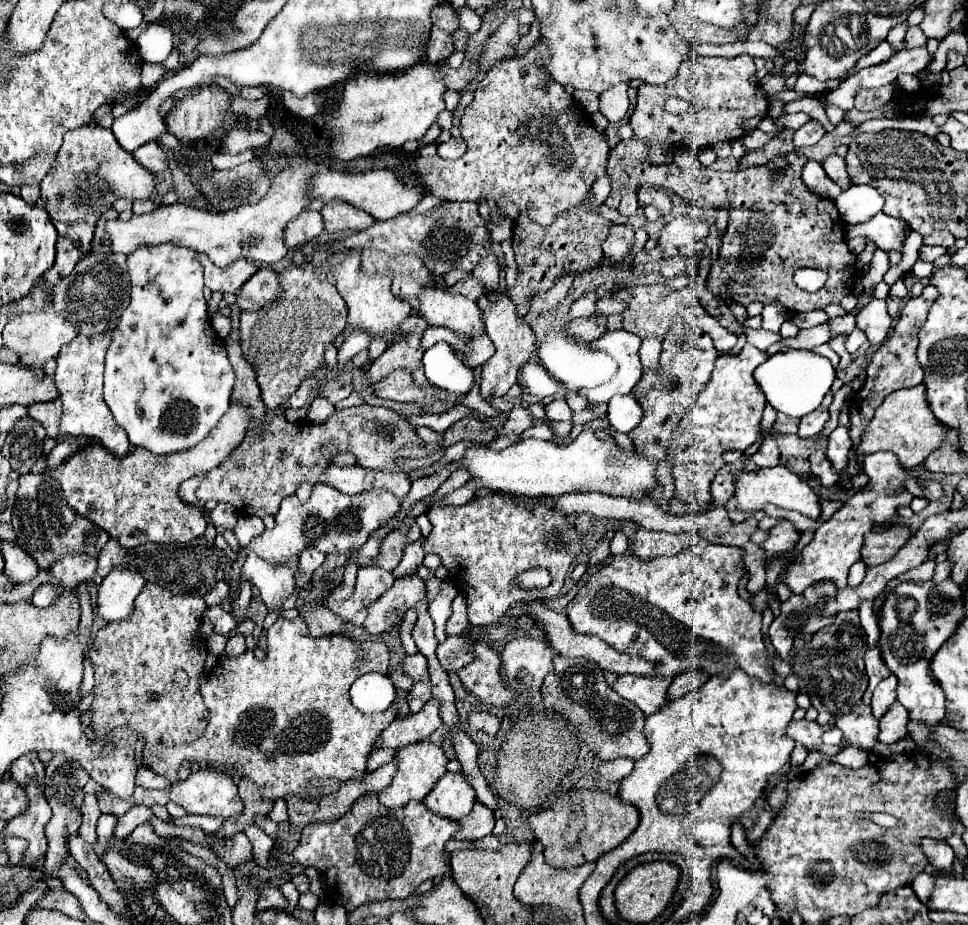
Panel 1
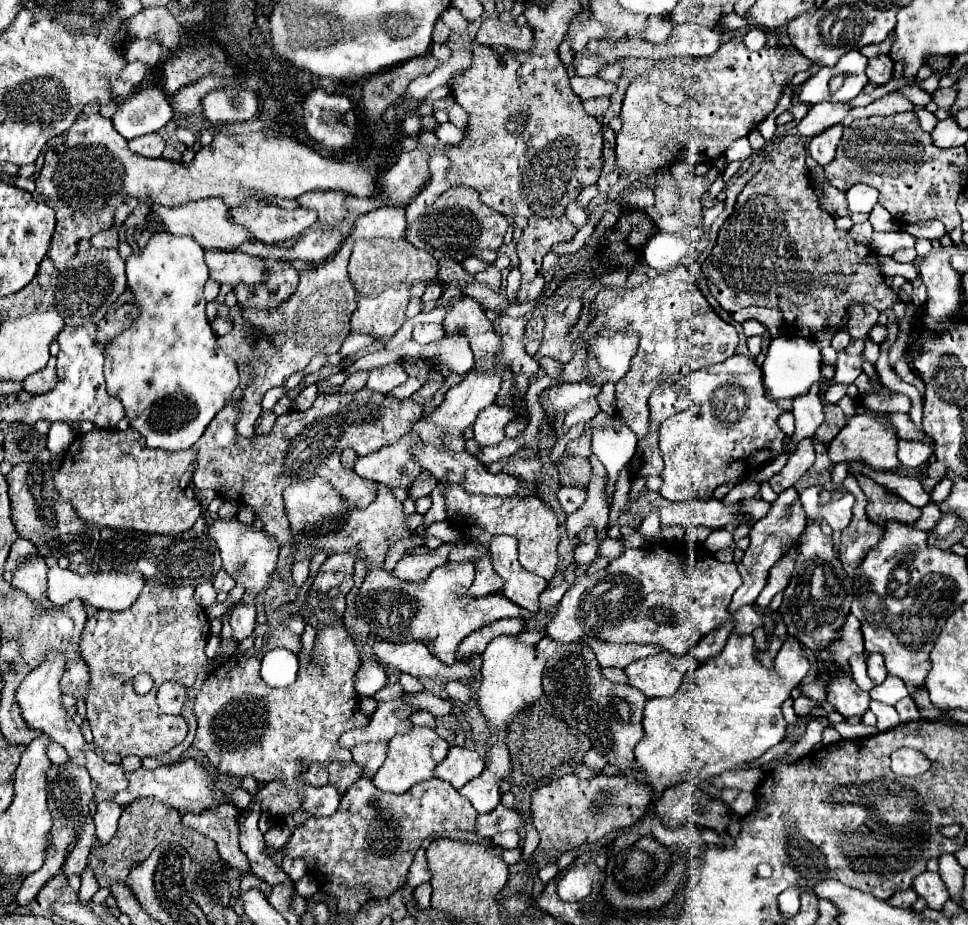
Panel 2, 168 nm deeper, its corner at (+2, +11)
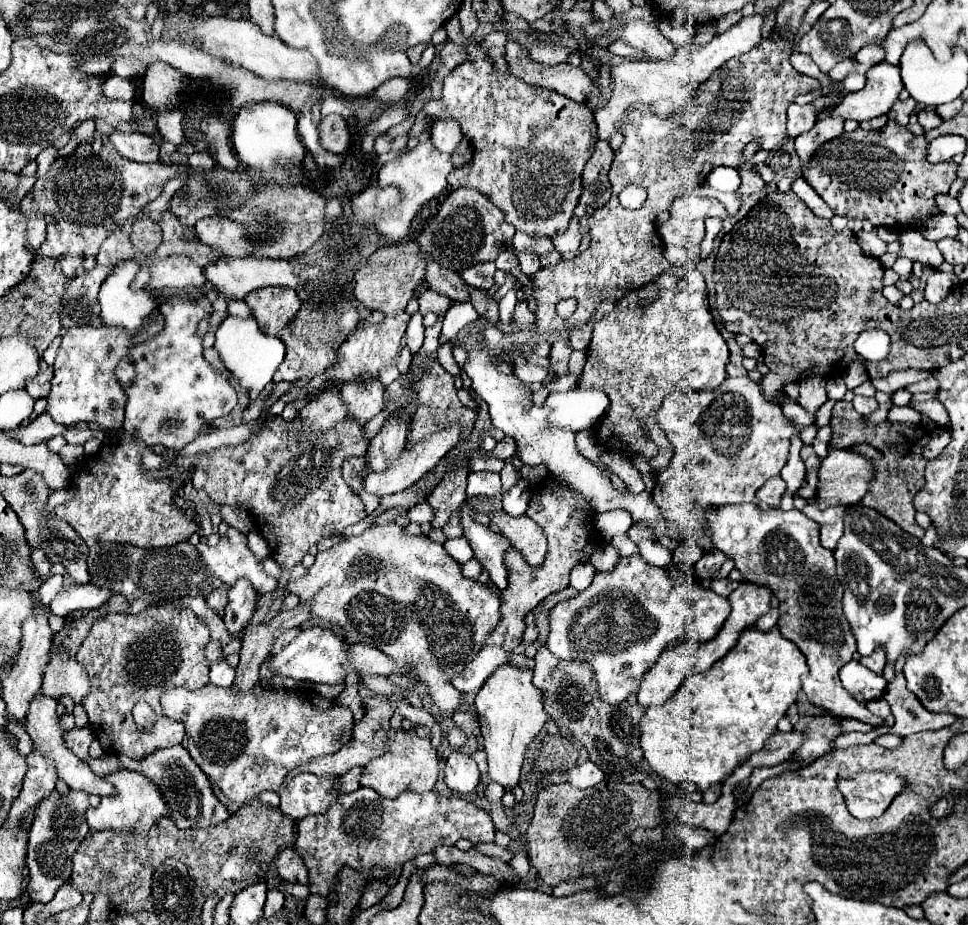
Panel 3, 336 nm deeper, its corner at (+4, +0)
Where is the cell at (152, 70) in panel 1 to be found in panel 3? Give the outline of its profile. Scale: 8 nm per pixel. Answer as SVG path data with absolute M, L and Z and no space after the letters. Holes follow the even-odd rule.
M108 75L104 85L102 85L102 93L108 99L120 99L120 101L130 101L134 99L134 85L130 79L122 79L118 75Z

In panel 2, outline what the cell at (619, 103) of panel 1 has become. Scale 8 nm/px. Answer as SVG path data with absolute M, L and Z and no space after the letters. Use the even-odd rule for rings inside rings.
M572 76L572 78L570 78L570 84L572 84L572 90L574 90L582 100L598 98L598 96L610 98L610 96L616 92L616 84L606 82L606 80L598 78L598 76L594 76L594 78Z

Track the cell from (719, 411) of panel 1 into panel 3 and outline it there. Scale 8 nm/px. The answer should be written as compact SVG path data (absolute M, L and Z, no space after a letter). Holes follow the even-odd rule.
M748 377L726 379L714 391L670 393L660 407L660 429L666 433L668 441L672 443L674 457L666 467L666 471L658 475L656 487L652 491L652 499L660 507L662 515L682 529L682 537L686 541L698 543L704 553L714 551L714 545L706 537L706 529L708 529L706 509L728 503L754 501L754 493L770 477L780 475L780 469L788 461L790 439L798 433L796 425L782 413L782 407L778 403L766 403L758 385Z

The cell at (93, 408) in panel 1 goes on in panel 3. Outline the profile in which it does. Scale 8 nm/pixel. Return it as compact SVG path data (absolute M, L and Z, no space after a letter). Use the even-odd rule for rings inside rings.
M156 311L150 319L150 323L138 333L128 335L124 329L114 327L72 327L62 337L62 347L58 351L58 357L54 361L54 379L52 379L52 391L48 395L48 413L56 423L62 423L66 427L86 421L86 423L98 423L104 429L120 429L124 421L124 407L126 407L126 393L122 391L122 385L118 383L114 369L120 363L122 357L130 353L130 349L148 337L154 337L162 331L164 319Z

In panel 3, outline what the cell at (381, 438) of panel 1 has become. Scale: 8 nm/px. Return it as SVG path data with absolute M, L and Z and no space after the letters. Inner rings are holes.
M274 417L270 425L266 423L254 437L250 437L240 451L238 447L220 447L212 455L204 455L198 459L196 467L208 469L208 481L204 485L206 493L212 501L220 505L238 505L244 503L248 511L254 515L260 535L268 541L272 557L282 569L290 569L302 561L312 545L316 545L326 535L340 535L348 525L354 525L366 517L364 503L360 497L344 483L342 479L342 463L352 455L366 455L368 439L364 437L364 429L356 425L350 417L336 423L330 431L320 435L302 435L298 443L286 447L286 429L292 427L292 421L284 421L282 417Z

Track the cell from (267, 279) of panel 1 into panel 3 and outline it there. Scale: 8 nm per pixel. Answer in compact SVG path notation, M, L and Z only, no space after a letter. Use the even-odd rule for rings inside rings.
M266 287L252 291L244 299L252 309L258 327L266 335L280 335L280 331L296 317L300 309L300 299L294 289L288 287Z

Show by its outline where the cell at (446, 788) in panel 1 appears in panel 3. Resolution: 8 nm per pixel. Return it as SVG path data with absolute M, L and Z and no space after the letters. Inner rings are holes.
M460 751L450 753L450 757L446 759L444 783L456 793L472 793L478 781L480 781L480 773L476 761Z

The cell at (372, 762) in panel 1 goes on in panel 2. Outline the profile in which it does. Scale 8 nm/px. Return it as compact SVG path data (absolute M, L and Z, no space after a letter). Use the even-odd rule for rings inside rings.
M372 742L372 744L358 744L356 748L352 748L352 758L356 764L364 766L364 776L372 778L378 768L384 762L386 756L386 742Z

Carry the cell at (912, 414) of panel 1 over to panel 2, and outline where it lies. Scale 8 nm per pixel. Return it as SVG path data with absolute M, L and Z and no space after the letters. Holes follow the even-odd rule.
M864 412L854 414L848 418L846 426L838 432L838 436L828 444L828 456L834 464L838 462L852 462L862 460L872 470L896 470L900 466L898 460L898 432L896 428L886 420L886 414L882 412Z

